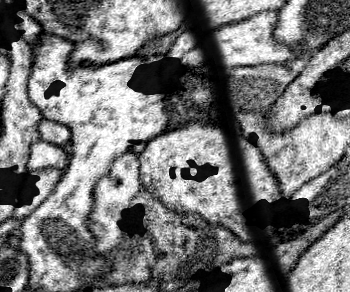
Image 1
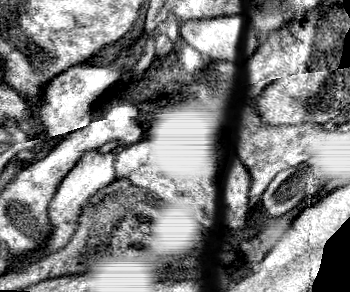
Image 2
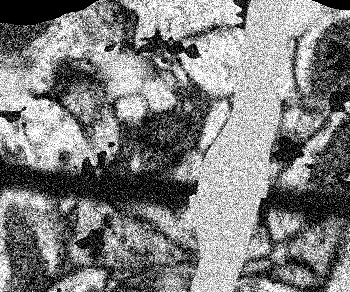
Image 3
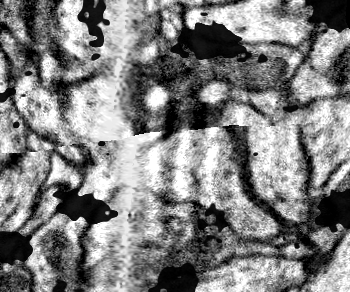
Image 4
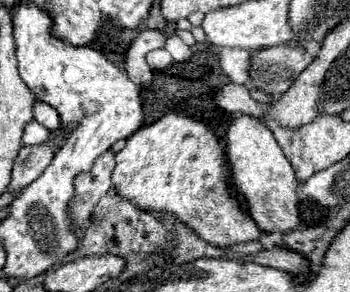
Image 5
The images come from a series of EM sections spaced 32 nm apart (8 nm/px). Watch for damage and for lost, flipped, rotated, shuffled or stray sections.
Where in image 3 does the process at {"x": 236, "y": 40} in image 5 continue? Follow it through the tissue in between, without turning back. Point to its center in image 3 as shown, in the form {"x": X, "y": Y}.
{"x": 229, "y": 61}

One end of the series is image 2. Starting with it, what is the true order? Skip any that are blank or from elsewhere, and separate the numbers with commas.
2, 4, 1, 5, 3

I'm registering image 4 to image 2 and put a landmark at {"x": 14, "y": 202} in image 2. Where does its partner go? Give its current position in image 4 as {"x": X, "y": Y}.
{"x": 50, "y": 232}

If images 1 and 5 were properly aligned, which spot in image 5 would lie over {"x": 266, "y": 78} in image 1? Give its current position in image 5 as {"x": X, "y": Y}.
{"x": 282, "y": 62}

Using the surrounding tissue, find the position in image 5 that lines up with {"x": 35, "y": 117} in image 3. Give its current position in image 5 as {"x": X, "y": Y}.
{"x": 73, "y": 63}

